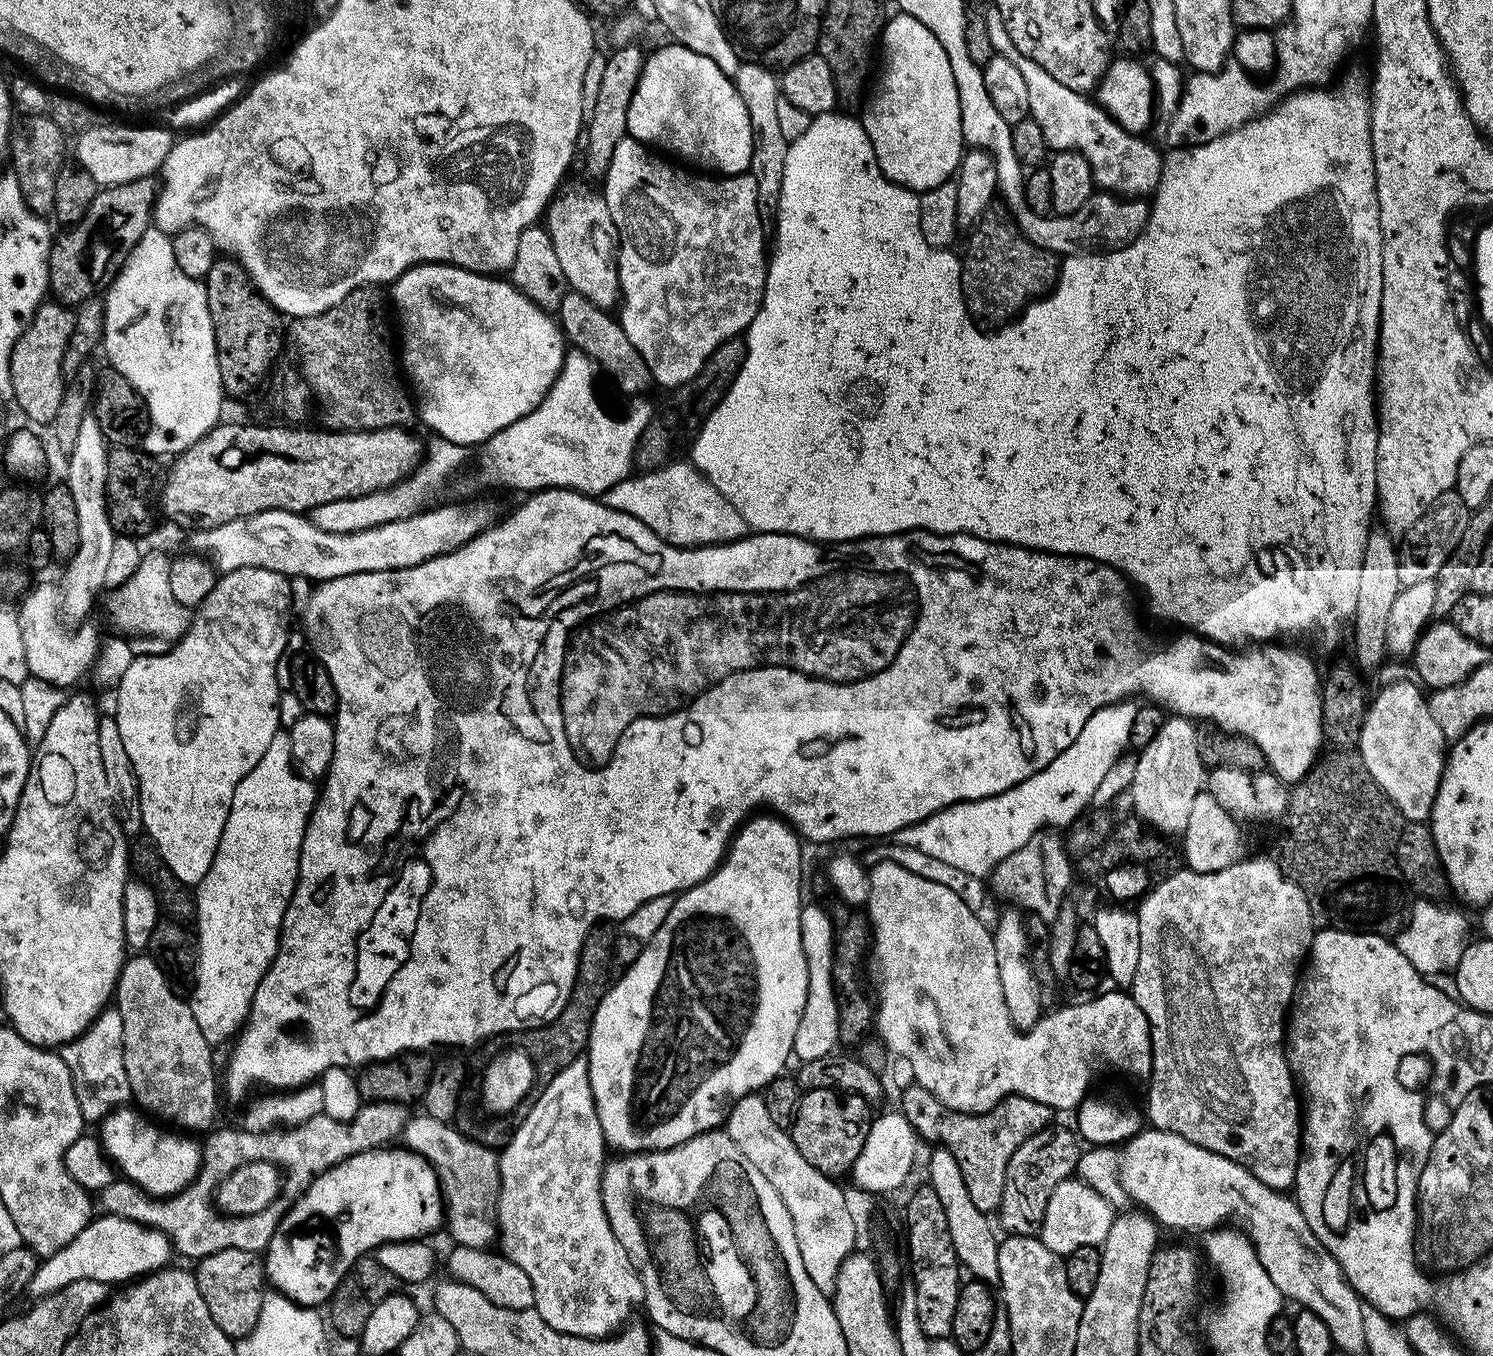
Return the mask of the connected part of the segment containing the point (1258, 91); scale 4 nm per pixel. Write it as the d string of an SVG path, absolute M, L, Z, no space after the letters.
M1232 62L1227 66L1219 68L1216 72L1198 72L1193 71L1191 73L1192 77L1185 79L1182 84L1182 95L1179 97L1178 103L1175 105L1174 111L1176 113L1172 116L1172 121L1168 124L1168 140L1169 145L1173 149L1175 148L1196 148L1200 144L1210 144L1219 141L1220 137L1226 132L1232 132L1236 128L1241 128L1242 125L1247 124L1249 120L1257 119L1264 115L1265 112L1269 111L1270 103L1268 104L1268 99L1271 98L1272 92L1268 88L1263 88L1260 84L1255 84L1253 77L1247 72L1245 68L1241 68L1239 64Z

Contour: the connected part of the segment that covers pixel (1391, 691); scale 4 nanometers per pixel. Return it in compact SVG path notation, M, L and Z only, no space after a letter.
M1393 683L1384 688L1385 692L1380 693L1376 701L1373 699L1367 705L1358 743L1360 757L1370 778L1374 778L1374 782L1383 790L1387 801L1401 817L1405 816L1403 819L1408 822L1424 822L1431 817L1432 807L1438 794L1438 786L1441 778L1444 777L1446 763L1445 729L1440 728L1431 717L1426 696L1420 693L1421 685L1416 684Z

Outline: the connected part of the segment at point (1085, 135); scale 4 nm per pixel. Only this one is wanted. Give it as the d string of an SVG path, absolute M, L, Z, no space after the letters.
M995 6L989 7L984 12L984 21L986 30L990 30L993 53L1010 58L1010 62L1014 62L1014 66L1018 66L1018 71L1022 73L1022 78L1030 90L1031 119L1036 120L1038 126L1042 126L1042 134L1046 134L1049 149L1056 152L1080 152L1086 158L1086 162L1090 162L1092 177L1097 189L1113 193L1121 198L1144 198L1152 194L1156 189L1157 175L1165 171L1165 157L1162 152L1159 152L1150 141L1144 140L1148 138L1143 135L1126 131L1118 121L1112 119L1100 107L1095 99L1089 98L1085 93L1070 90L1070 86L1062 86L1062 82L1058 82L1058 78L1052 77L1051 74L1046 74L1046 70L1042 70L1042 66L1038 66L1038 62L1023 56L1018 50L1018 46L1014 46L1004 25L1002 14Z

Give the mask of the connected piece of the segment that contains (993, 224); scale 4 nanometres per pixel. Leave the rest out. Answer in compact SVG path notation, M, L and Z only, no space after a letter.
M1007 210L989 211L980 217L976 227L971 229L968 249L962 252L960 269L960 290L964 293L964 307L969 316L981 329L995 330L1016 319L1029 304L1045 297L1056 286L1056 277L1060 271L1061 261L1056 253L1047 252L1045 248L1034 246L1020 235L1020 227Z

